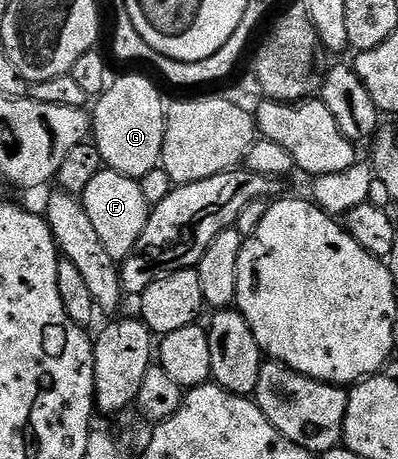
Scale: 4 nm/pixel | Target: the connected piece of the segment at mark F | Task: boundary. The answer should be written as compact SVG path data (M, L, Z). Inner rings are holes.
M101 170L90 178L90 186L86 186L82 203L110 258L123 262L134 246L138 246L138 238L142 238L142 230L146 230L148 221L150 205L142 194L140 182L111 170Z

